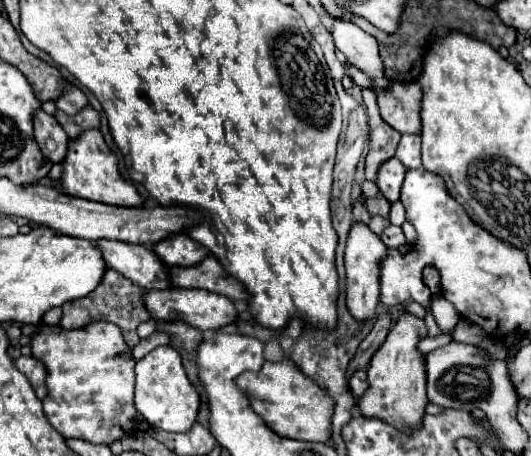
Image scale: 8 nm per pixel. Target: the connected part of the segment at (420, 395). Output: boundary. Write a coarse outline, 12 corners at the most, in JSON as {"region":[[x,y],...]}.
{"region":[[402,312],[368,366],[364,416],[406,430],[426,408],[428,336]]}

